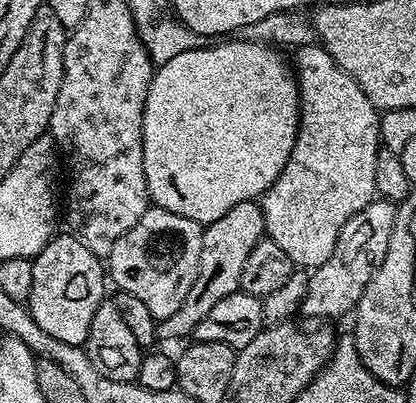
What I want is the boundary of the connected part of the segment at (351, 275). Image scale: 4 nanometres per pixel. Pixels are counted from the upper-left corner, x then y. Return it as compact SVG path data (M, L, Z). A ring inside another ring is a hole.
M378 197L365 205L341 229L337 237L337 245L333 245L333 253L329 253L329 261L310 272L307 281L307 295L303 298L302 314L307 314L317 321L331 321L338 315L350 316L355 306L361 301L361 293L365 293L365 285L377 273L381 261L385 261L385 253L389 249L389 237L395 228L396 204L388 199Z

